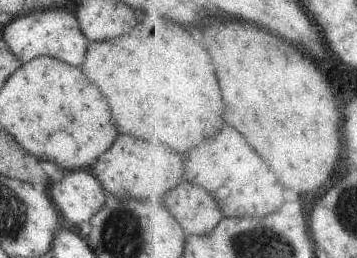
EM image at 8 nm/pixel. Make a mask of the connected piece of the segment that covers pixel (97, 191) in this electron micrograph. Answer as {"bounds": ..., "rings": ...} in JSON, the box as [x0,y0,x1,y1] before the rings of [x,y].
{"bounds":[50,169,105,227],"rings":[[[78,169],[67,175],[64,171],[63,178],[52,182],[50,188],[51,201],[68,227],[90,221],[105,203],[103,186],[88,169]]]}

